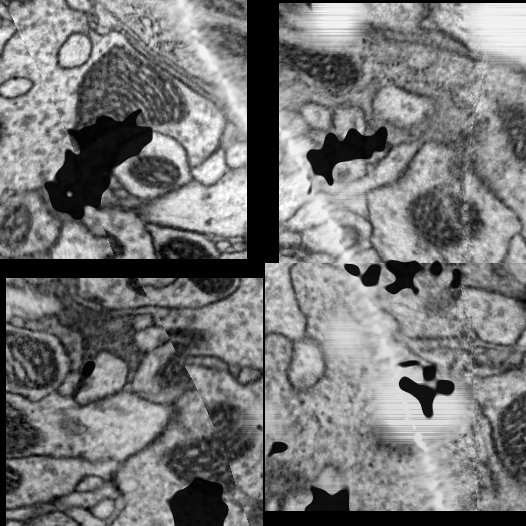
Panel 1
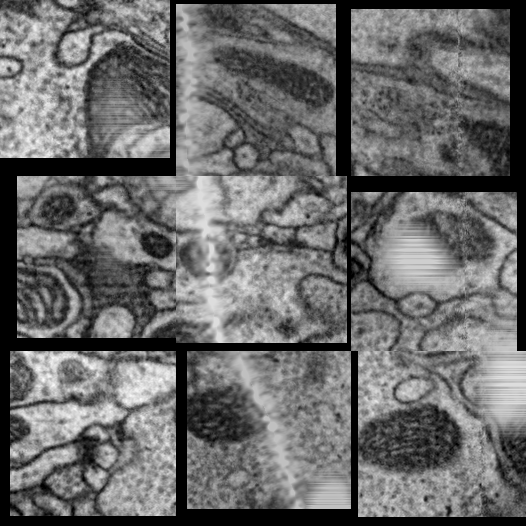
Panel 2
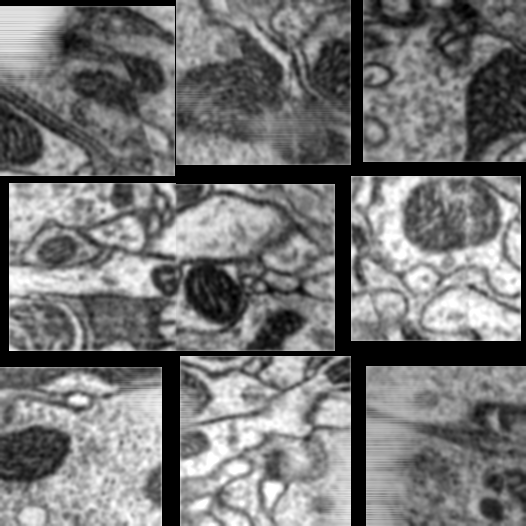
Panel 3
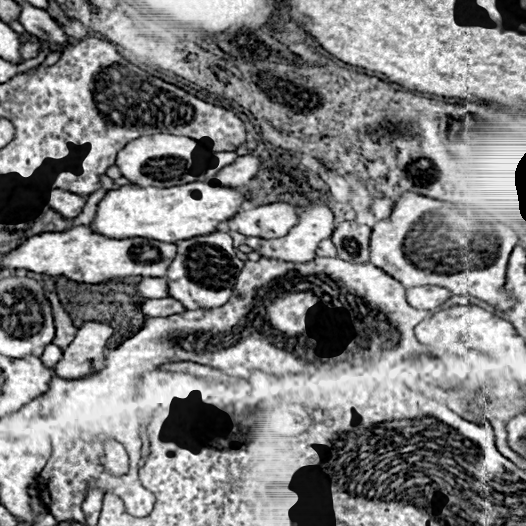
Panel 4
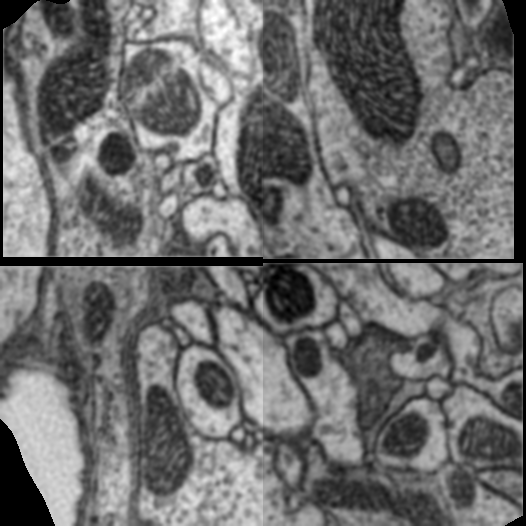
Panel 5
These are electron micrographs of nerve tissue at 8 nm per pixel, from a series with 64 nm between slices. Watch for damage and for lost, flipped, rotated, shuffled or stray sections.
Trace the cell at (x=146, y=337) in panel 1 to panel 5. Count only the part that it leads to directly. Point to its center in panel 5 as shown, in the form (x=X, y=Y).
(x=349, y=317)

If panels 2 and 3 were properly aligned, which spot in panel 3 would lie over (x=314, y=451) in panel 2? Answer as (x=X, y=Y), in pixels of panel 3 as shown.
(x=117, y=498)

